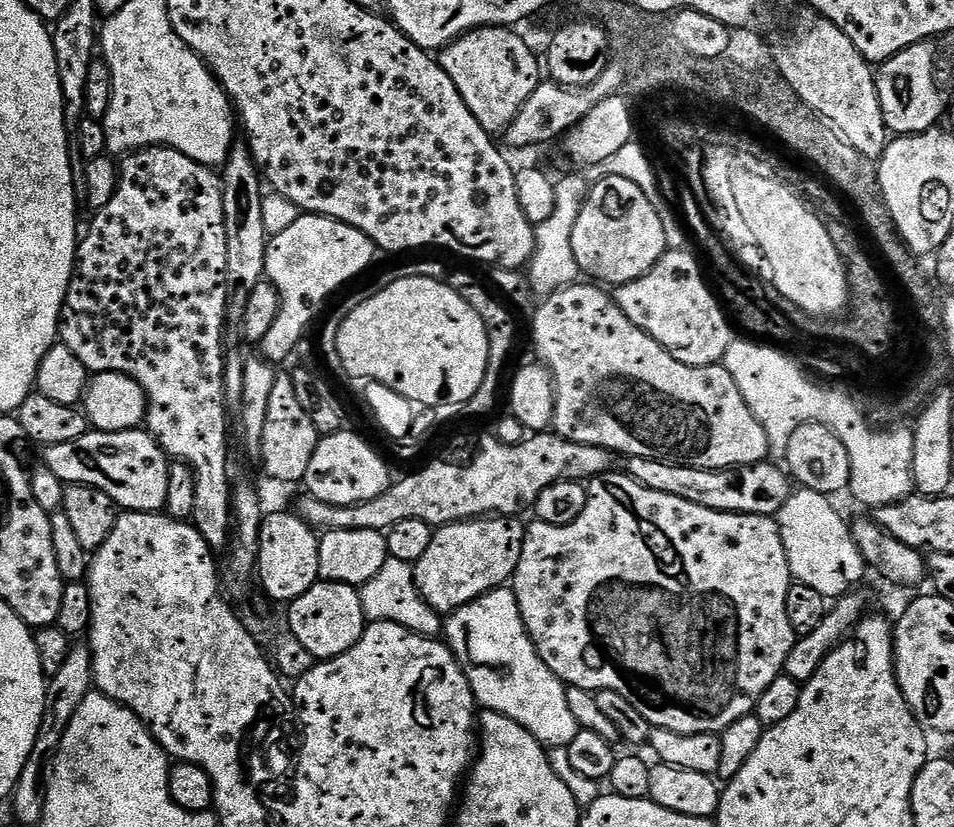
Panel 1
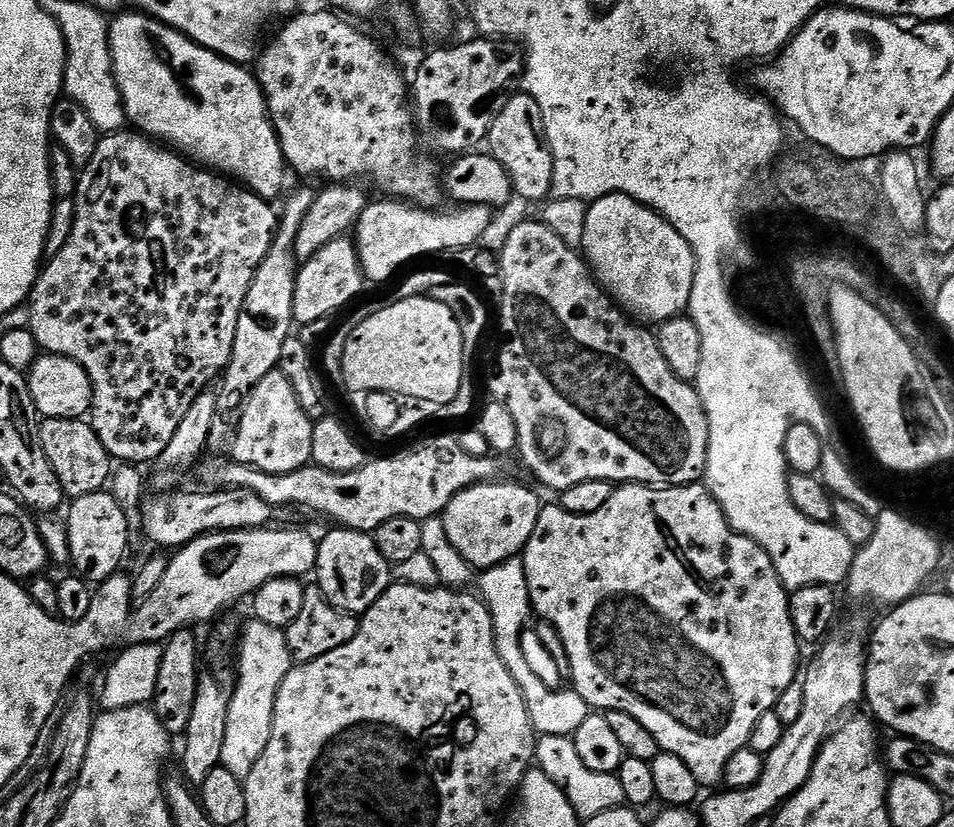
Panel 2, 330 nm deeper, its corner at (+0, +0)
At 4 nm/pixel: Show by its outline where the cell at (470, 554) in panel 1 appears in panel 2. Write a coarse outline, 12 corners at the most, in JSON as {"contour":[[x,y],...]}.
{"contour":[[524,484],[470,486],[444,507],[471,568],[517,559],[542,500]]}

